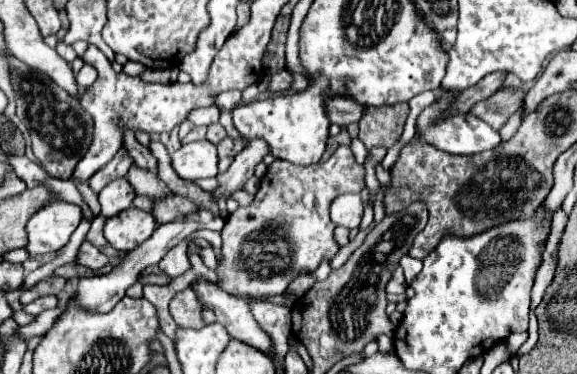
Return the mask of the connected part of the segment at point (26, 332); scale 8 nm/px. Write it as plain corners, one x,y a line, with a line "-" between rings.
54,307
54,309
46,309
46,311
42,311
40,315
36,315
36,319
34,319
32,323
18,327
16,335
18,335
20,339
44,337
44,335
52,329
54,321
58,321
58,317
60,317
64,311
66,311
66,309
60,309
60,307

